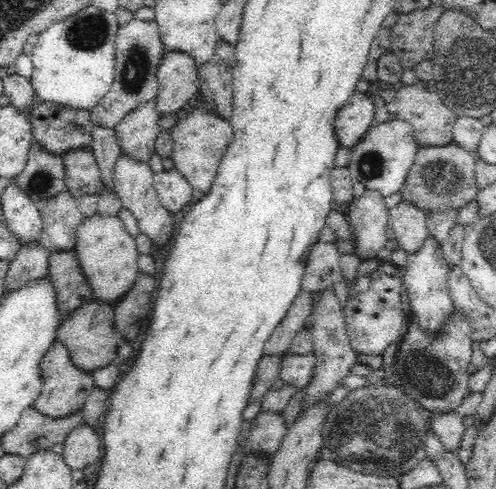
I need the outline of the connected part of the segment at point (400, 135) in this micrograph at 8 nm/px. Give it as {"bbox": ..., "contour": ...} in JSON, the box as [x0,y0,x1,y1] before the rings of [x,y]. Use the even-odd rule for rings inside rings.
{"bbox":[347,119,420,197],"contour":[[[387,119],[372,125],[360,142],[351,148],[351,159],[347,164],[350,175],[364,183],[367,189],[376,189],[385,197],[400,192],[420,147],[414,136],[414,127],[406,120]]]}

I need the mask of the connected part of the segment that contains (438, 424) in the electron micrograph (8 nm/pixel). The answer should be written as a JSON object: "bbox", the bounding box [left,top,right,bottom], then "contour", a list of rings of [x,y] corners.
{"bbox":[426,410,465,451],"contour":[[[452,410],[438,414],[430,412],[426,418],[432,432],[442,440],[444,448],[447,451],[456,451],[465,430],[462,417]]]}

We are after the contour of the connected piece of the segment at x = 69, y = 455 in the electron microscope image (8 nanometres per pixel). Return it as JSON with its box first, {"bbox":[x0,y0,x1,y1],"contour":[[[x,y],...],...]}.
{"bbox":[64,424,100,469],"contour":[[[84,424],[74,428],[64,442],[64,460],[73,469],[83,469],[88,464],[100,460],[100,436],[92,426]]]}

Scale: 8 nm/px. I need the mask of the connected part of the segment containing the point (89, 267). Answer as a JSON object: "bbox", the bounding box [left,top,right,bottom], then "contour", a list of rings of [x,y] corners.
{"bbox":[74,211,139,306],"contour":[[[98,211],[85,217],[84,222],[76,228],[74,249],[96,300],[114,306],[116,300],[128,292],[139,273],[136,239],[126,231],[120,215]]]}

